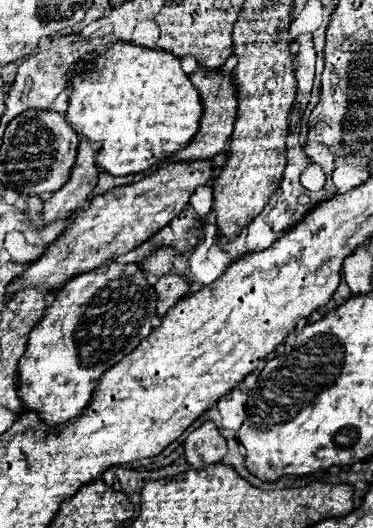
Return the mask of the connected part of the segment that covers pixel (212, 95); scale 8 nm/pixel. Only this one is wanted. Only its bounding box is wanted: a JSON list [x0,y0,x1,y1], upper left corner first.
[167,67,237,163]

